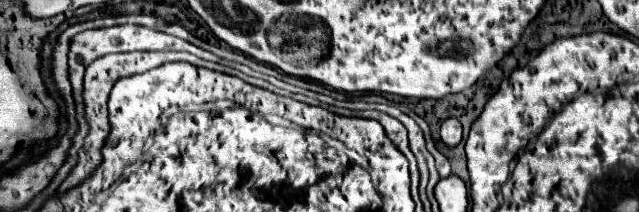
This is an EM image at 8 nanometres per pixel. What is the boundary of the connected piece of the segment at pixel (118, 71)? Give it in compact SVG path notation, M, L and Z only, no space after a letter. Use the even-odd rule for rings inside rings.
M134 51L134 53L114 53L114 55L106 55L106 57L100 57L98 61L92 61L88 67L86 67L86 73L84 73L84 113L86 113L86 121L88 121L88 135L84 139L84 145L82 149L78 151L78 163L76 167L70 171L68 179L60 185L60 191L66 191L70 187L74 187L76 183L80 183L82 179L86 179L92 169L100 163L100 147L108 135L108 109L106 109L106 101L108 101L108 95L110 95L110 89L112 89L112 83L116 83L116 79L120 77L126 77L126 75L134 75L134 73L144 73L148 69L154 69L162 63L168 63L168 61L188 61L192 65L202 65L202 67L208 67L208 69L218 69L220 65L218 63L210 63L210 61L204 61L204 59L198 59L190 53L176 53L176 51Z

